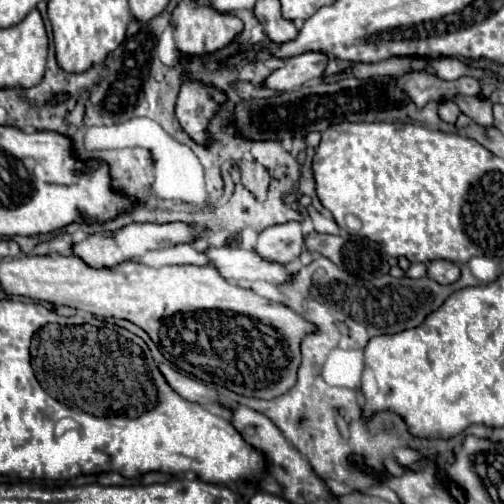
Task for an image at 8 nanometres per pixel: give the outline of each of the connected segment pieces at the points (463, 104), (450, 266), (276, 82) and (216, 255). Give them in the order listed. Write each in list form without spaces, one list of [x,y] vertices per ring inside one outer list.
[[[454,96],[450,100],[456,102],[456,106],[466,116],[470,116],[476,124],[492,126],[492,102],[488,98],[480,98],[480,96]]]
[[[432,260],[428,264],[428,274],[440,284],[452,284],[460,278],[460,268],[450,260]]]
[[[306,52],[300,56],[292,56],[286,60],[286,64],[278,70],[274,70],[266,80],[264,88],[284,92],[298,88],[314,78],[320,78],[324,74],[328,58],[320,52]]]
[[[210,248],[208,258],[212,266],[216,266],[228,282],[238,282],[238,280],[258,282],[260,280],[274,286],[282,286],[294,280],[294,274],[288,272],[284,264],[266,260],[254,250]]]

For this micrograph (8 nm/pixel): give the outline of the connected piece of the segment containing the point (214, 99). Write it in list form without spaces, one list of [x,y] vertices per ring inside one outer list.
[[[184,78],[176,102],[176,120],[198,144],[204,144],[208,140],[206,124],[214,116],[222,100],[222,92],[216,92],[214,88]]]

